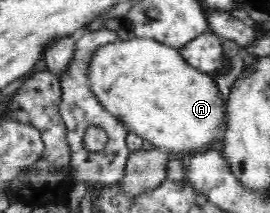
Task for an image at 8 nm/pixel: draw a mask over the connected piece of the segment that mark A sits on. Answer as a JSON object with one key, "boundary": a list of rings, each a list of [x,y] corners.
{"boundary":[[[132,36],[130,40],[114,39],[100,45],[89,60],[87,82],[100,104],[131,132],[141,136],[146,146],[160,147],[170,153],[184,150],[187,154],[200,153],[205,147],[206,152],[212,142],[218,140],[220,126],[226,124],[222,119],[226,119],[226,108],[214,76],[190,66],[179,49],[154,39]]]}

